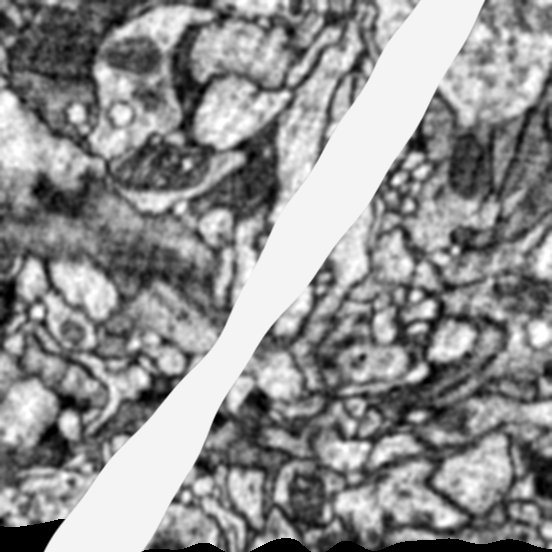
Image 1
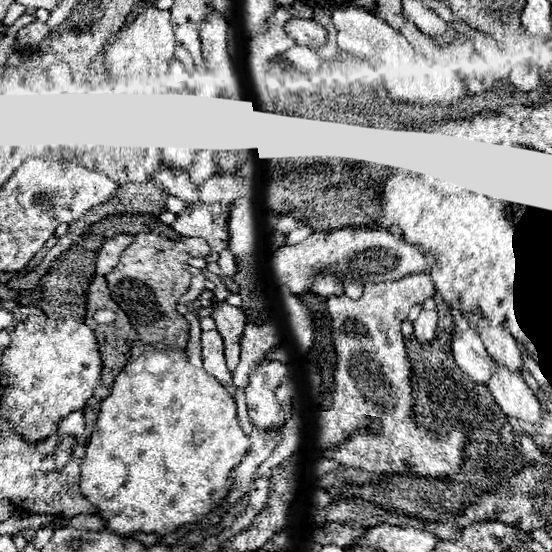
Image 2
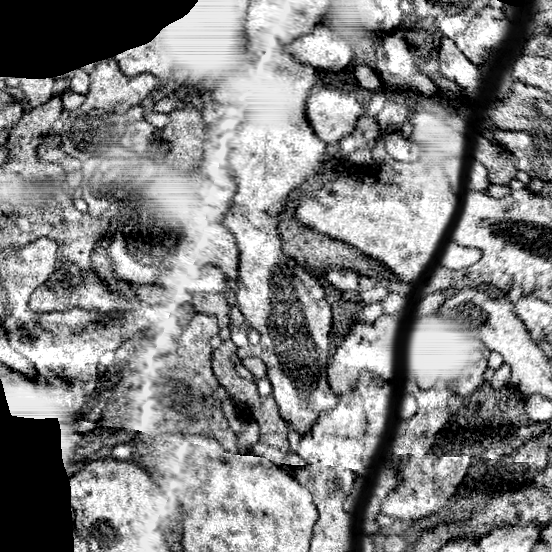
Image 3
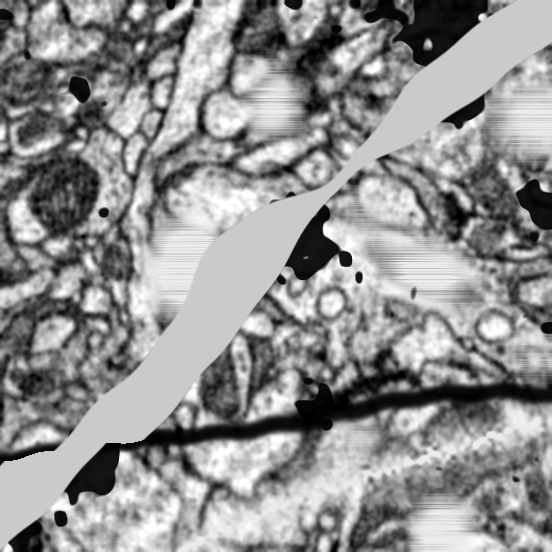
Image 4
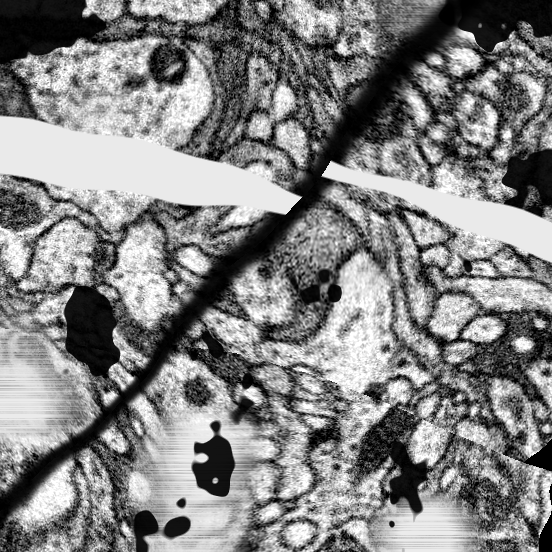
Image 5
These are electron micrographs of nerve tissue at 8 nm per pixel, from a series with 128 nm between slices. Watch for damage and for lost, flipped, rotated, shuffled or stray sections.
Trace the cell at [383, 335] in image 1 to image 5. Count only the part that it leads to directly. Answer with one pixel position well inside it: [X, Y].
[424, 230]

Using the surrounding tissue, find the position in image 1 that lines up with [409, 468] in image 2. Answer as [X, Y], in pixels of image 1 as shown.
[180, 10]

